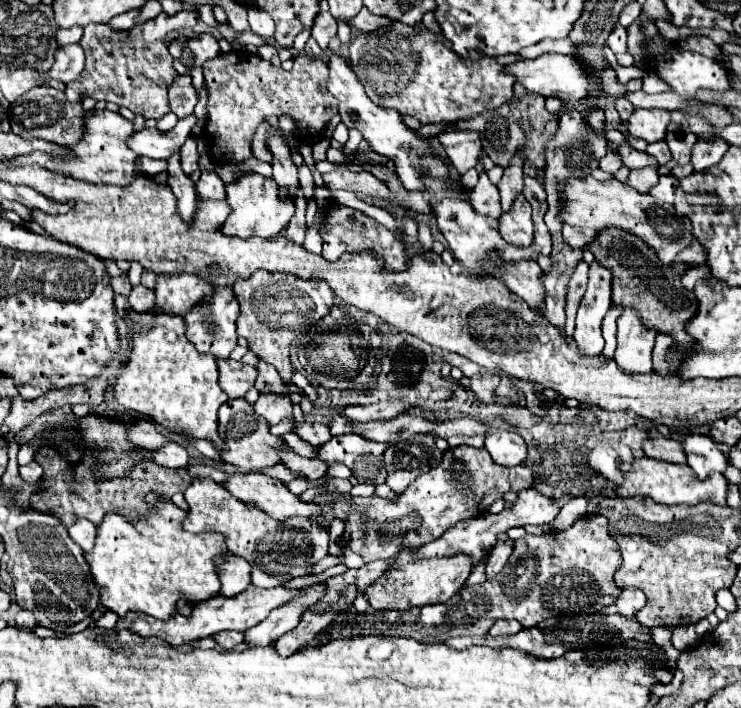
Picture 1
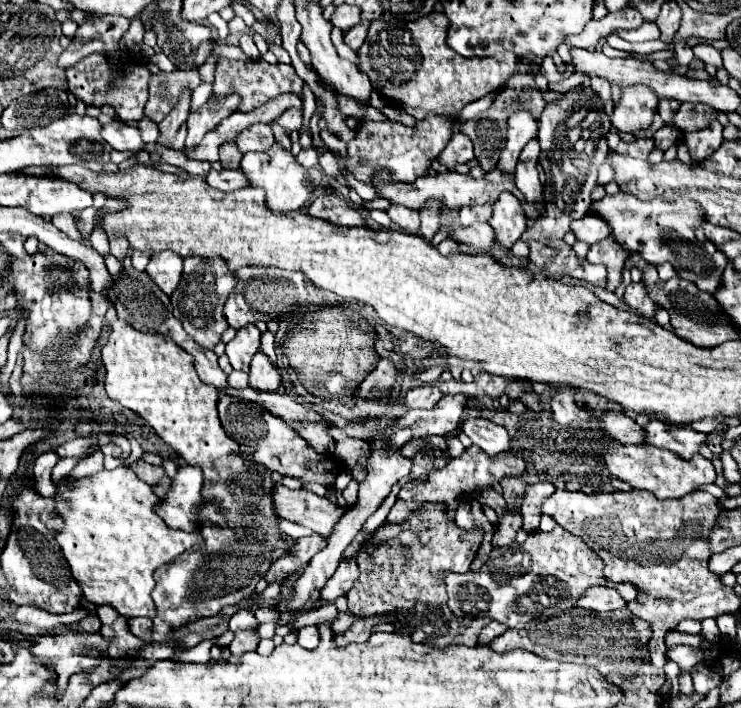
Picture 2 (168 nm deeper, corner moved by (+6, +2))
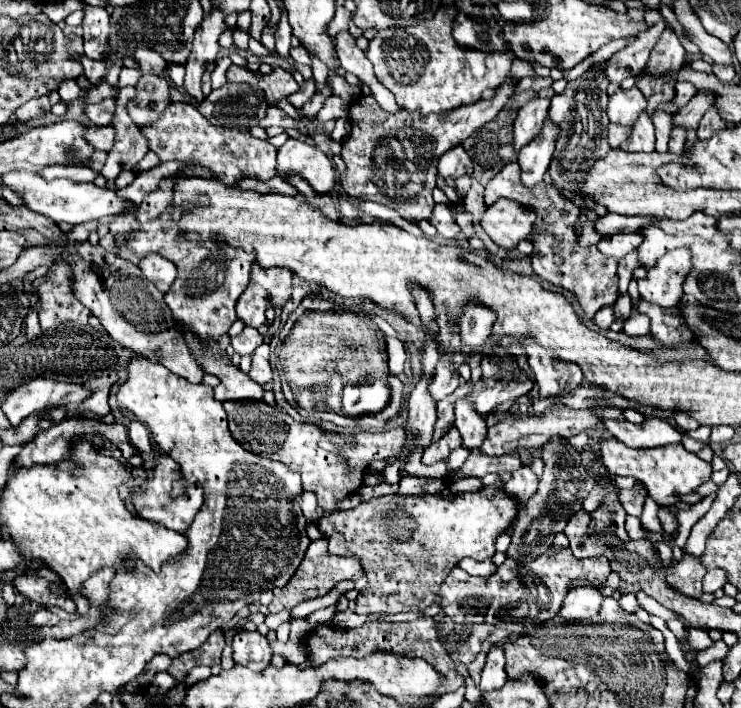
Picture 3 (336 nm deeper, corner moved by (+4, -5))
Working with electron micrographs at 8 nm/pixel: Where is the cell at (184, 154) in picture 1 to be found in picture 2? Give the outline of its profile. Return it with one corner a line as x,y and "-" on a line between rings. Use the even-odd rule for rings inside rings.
230,94
230,96
220,96
216,100
206,102
204,106
200,106
196,112
190,112
188,116
188,136
186,136
186,148
194,148
206,132
214,130
216,124
224,118
228,118
230,114
238,112
238,94

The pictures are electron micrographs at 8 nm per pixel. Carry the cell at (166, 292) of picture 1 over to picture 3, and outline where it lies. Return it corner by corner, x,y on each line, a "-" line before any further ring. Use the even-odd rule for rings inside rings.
156,253
146,255
146,257
140,261
138,267
140,267
142,273
146,275
146,279
152,281
152,283
158,287
158,291
162,291
162,293
166,293
166,291
170,289
170,285
174,283
174,279
176,279
176,275
178,275
178,269
174,267
174,263
166,261
164,257
160,257
160,255
156,255

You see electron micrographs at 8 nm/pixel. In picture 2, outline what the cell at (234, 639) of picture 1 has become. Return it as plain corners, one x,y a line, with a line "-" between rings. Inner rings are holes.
238,630
234,642
230,644
230,652
238,656
238,654
244,654
244,652
256,650
258,640
260,640
260,636
256,634
256,630

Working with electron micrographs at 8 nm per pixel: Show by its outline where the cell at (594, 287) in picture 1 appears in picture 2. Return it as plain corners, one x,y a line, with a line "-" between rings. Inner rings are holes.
608,236
606,240
592,244
586,258
592,264
604,264
608,268
608,288
606,290
614,292
620,286
620,270
624,268
628,252
612,236

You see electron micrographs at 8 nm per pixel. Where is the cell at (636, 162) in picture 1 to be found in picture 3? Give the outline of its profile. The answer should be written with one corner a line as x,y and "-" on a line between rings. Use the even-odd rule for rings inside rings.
642,113
640,119
634,123
632,135
620,145
620,149
628,153
652,153
654,151
654,125
646,113

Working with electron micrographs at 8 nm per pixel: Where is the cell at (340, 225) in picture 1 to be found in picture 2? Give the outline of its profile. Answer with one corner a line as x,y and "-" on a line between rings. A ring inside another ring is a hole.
324,194
324,196
314,198
308,204
306,212
310,216
320,216
340,226
364,226
364,218
360,216
360,212
350,208
348,202
336,194

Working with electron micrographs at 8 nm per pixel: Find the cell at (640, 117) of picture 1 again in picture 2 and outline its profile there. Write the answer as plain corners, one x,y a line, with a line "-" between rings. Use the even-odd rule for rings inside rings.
634,84
622,88
620,100
614,104
612,126
620,132
642,134
650,128
658,106
658,96
652,88

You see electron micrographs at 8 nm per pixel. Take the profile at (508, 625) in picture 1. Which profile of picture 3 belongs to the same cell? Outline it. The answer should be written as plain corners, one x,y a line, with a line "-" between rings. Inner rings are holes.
492,645
492,649
486,655
486,665
482,669
482,679
480,679
480,689
490,691
502,687
506,681
504,673
504,651
498,645

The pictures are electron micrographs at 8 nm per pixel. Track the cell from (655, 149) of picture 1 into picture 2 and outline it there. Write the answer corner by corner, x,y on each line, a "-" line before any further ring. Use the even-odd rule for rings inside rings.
666,124
666,126
658,128
652,138
654,138
656,146
660,146
662,150
666,150
666,148
670,148
674,144
680,144
684,140
684,132
680,132
678,128
672,128
670,124

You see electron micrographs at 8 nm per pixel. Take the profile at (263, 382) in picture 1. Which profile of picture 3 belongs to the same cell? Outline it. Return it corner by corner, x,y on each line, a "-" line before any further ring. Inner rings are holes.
244,327
244,331
232,339
232,347
240,357
252,355
256,351
256,347
260,347
262,343
264,343
264,339
254,327

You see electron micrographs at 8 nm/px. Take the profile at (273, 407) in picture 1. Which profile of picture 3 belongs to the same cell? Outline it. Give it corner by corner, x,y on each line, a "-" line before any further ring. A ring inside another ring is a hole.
260,345
254,355
252,355
252,369
250,369
250,377
256,383
268,385
272,383
272,367
270,367
270,357
268,357
268,345

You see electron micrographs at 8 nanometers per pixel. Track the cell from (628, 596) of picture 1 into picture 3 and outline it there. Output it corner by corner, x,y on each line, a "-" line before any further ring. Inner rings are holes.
576,587
572,589
560,609
564,619
590,619
600,613
604,595
594,587

